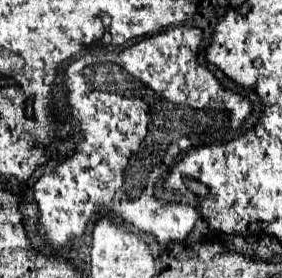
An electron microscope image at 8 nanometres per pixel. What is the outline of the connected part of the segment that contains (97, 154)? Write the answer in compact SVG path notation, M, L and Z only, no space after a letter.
M194 26L168 28L156 36L146 36L140 42L126 46L124 50L108 50L100 54L86 54L66 68L66 102L70 104L70 116L78 122L82 140L76 154L62 160L56 172L38 178L34 184L34 198L40 204L40 232L42 238L62 248L70 238L82 236L86 224L96 214L98 208L120 206L117 215L143 232L150 232L158 238L162 246L170 242L184 240L196 220L198 210L188 204L162 204L152 198L152 174L150 166L156 170L166 170L172 166L174 156L204 142L224 142L228 132L236 132L248 118L252 106L250 100L242 98L220 86L220 82L198 64L198 46L202 32Z

